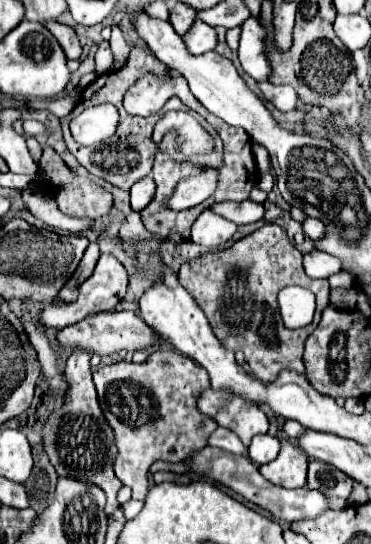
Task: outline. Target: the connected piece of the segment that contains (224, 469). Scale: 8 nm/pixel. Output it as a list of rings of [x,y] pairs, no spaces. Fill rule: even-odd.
[[[204,447],[202,451],[198,451],[198,455],[188,459],[186,463],[192,467],[192,473],[232,489],[234,493],[242,495],[246,501],[256,503],[262,509],[268,509],[276,519],[284,519],[284,521],[292,523],[292,521],[298,521],[298,519],[308,519],[308,517],[320,515],[322,511],[328,509],[328,499],[320,491],[310,491],[308,487],[282,489],[282,487],[266,481],[258,473],[258,467],[246,455],[234,455],[234,453],[216,449],[216,447]]]

